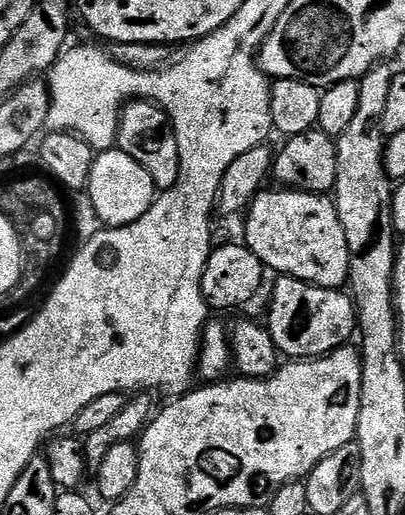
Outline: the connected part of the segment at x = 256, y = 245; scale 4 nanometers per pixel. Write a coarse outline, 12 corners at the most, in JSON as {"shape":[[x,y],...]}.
{"shape":[[277,188],[246,210],[248,249],[273,274],[348,285],[331,196]]}

